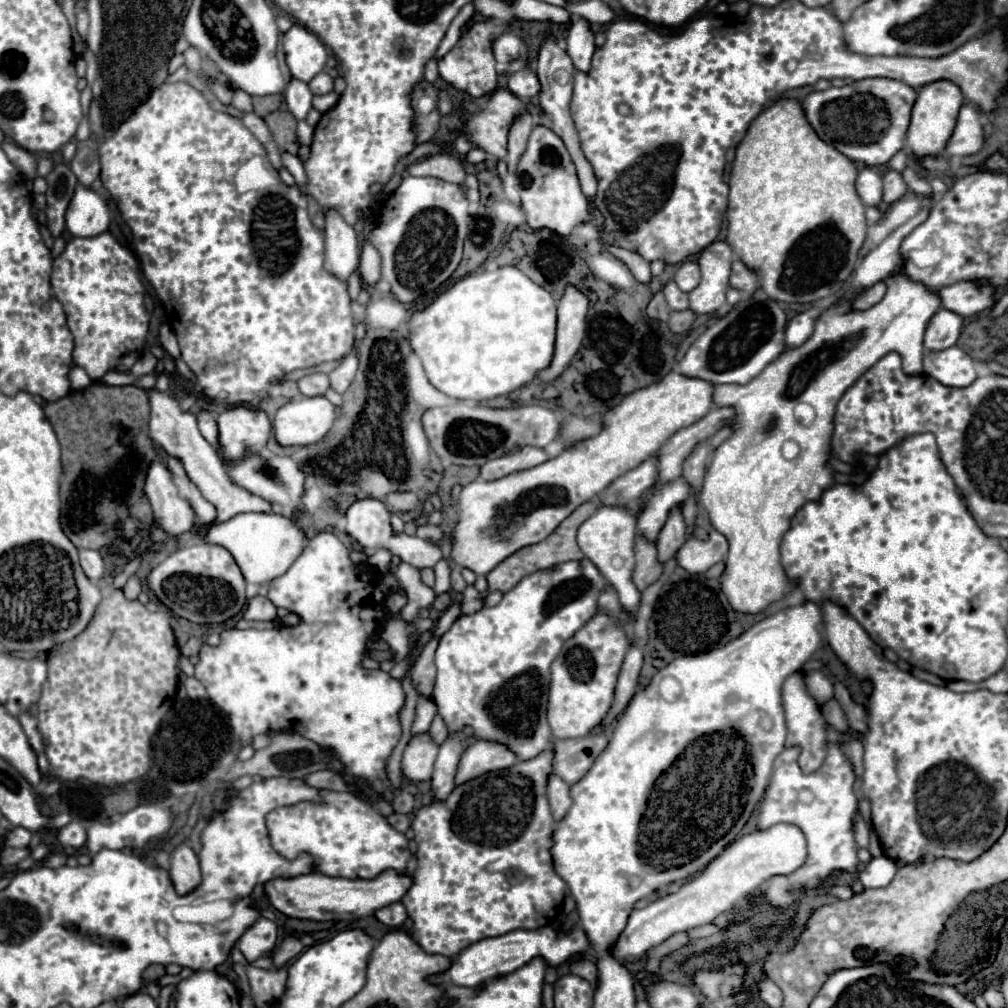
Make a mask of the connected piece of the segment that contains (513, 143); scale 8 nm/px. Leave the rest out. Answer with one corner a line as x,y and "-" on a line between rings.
523,112
511,122
511,128
507,134
507,140
509,140
507,142
507,166
509,166
509,172
515,172
517,160
527,146
527,138
529,138
533,126
535,126
535,116
531,112

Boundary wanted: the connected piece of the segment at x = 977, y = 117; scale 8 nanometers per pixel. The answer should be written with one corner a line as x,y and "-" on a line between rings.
963,104
957,116
955,130
943,150
945,156
969,156
977,154
985,142
981,114
975,106

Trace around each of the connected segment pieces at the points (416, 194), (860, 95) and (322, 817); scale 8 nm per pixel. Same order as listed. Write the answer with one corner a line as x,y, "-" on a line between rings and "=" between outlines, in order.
405,176
393,196
383,204
381,214
377,216
373,230
367,240
381,254
381,280
391,284
393,296
409,304
419,296
437,290
459,266
463,242
469,234
469,212
467,212
467,196
459,184
451,184
439,178
415,178
=
867,78
841,88
813,90
801,100
807,122
815,134
845,154
849,160
865,162
867,166
887,164
893,154
903,148
903,138
909,126
911,108
917,92
899,80
=
321,790
323,804
313,804
313,802
301,802
295,806
285,806
277,808
267,814
267,828
269,828
269,838
273,842
273,848
293,860
301,852
309,852
315,858
315,870
327,876
343,876
343,878
375,878
379,872
387,868
395,868
403,872
407,868
407,860
411,856
409,852
409,842
405,834
397,832
395,828
389,826
385,816
369,806
367,802
359,800
353,794
347,792
331,792
331,790

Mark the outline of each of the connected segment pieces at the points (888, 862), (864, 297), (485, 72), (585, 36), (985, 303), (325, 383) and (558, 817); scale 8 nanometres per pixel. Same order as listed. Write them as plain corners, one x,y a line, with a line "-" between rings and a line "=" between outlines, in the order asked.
879,856
879,858
873,858
859,872
859,880
863,882
865,888
883,888
893,880
895,872
897,872
897,864
887,856
=
877,282
873,288
861,292
861,294
853,300
853,308
857,308
857,310
865,310
865,308
877,304
883,296
885,296
885,284
883,284
883,282
=
475,22
471,24
459,38
459,42
439,60
439,76
457,90
467,92
469,96
483,96
491,94
497,86
497,72
495,72
495,58
493,58
493,38
505,32
507,26
495,26
493,22
=
575,18
567,36
567,54
581,72
589,72
591,58
595,52
595,34
587,18
=
973,280
955,282
947,288
941,288
939,294
943,302
941,306
961,316
973,316
995,304
995,288
991,288
991,284
975,284
=
311,372
297,380
297,386
303,396
321,396
329,388
329,376
321,372
=
551,776
549,784
547,784
547,796
549,796
549,804
551,804
551,814
555,818
555,822
561,822
565,818
565,814
571,808
571,794
569,794
569,784
565,784
559,776

